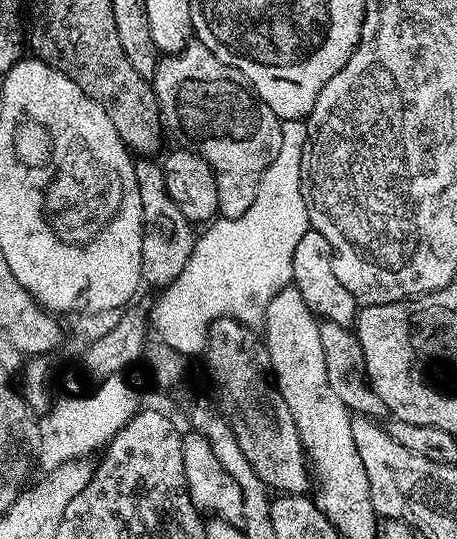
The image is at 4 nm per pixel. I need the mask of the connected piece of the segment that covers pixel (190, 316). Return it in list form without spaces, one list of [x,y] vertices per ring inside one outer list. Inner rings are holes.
[[[303,119],[285,120],[280,132],[280,152],[276,160],[268,164],[260,184],[256,188],[256,200],[248,207],[248,212],[235,218],[217,217],[205,227],[206,230],[194,239],[192,256],[184,272],[176,276],[170,285],[161,291],[162,294],[150,306],[150,324],[153,333],[161,341],[183,356],[201,355],[206,348],[206,339],[210,326],[218,318],[233,318],[241,326],[258,328],[265,323],[266,309],[272,296],[292,282],[292,252],[300,244],[300,236],[311,229],[308,208],[300,192],[300,156],[304,152],[304,140],[308,140],[308,128]]]

